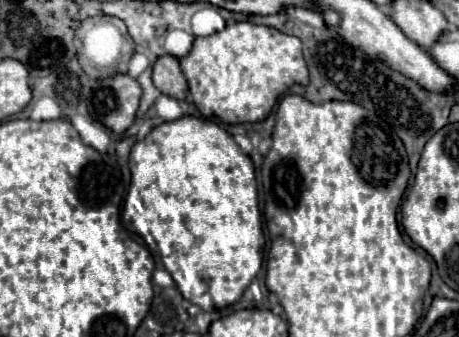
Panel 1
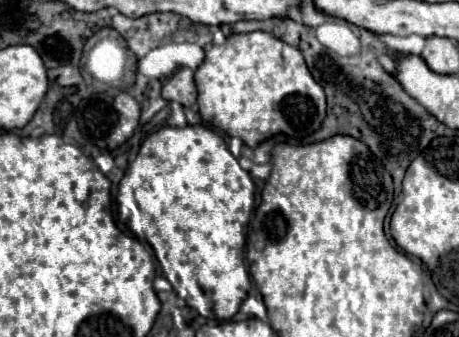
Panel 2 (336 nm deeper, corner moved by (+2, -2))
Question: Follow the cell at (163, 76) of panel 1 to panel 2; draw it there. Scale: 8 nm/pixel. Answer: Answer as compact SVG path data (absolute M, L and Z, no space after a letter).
M182 67L170 79L164 81L162 97L166 101L176 101L184 107L192 107L196 103L196 85L194 85L194 71Z

